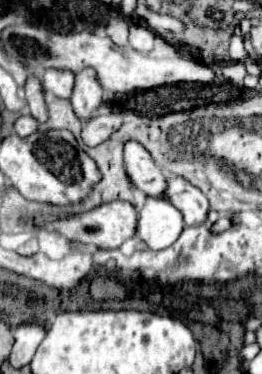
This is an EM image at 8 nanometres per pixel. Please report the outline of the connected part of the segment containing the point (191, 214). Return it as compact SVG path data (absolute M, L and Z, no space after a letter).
M169 176L167 178L167 186L165 186L161 198L171 202L173 206L177 206L183 212L187 226L203 224L207 218L209 202L207 202L205 194L181 176Z

